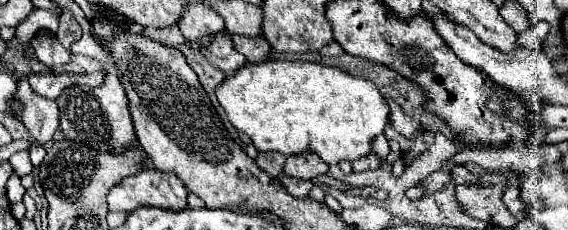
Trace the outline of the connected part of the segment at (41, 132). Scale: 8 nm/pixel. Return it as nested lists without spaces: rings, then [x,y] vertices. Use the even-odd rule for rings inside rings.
[[[20,77],[16,97],[24,103],[24,111],[20,111],[22,123],[40,145],[46,145],[58,129],[58,105],[42,95],[36,95],[26,77]]]

